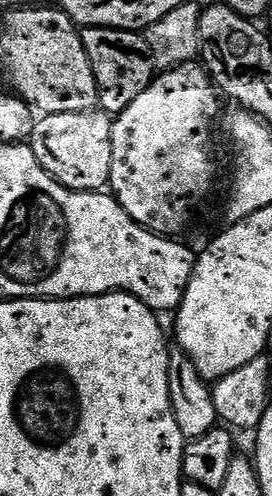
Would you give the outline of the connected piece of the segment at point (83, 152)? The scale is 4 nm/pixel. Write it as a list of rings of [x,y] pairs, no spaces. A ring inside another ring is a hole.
[[[99,110],[91,112],[71,112],[70,114],[44,114],[35,121],[33,134],[30,139],[30,147],[34,150],[34,158],[38,158],[40,165],[50,173],[64,188],[72,192],[99,192],[109,187],[108,179],[110,178],[110,134],[112,133],[113,117],[108,113]]]

